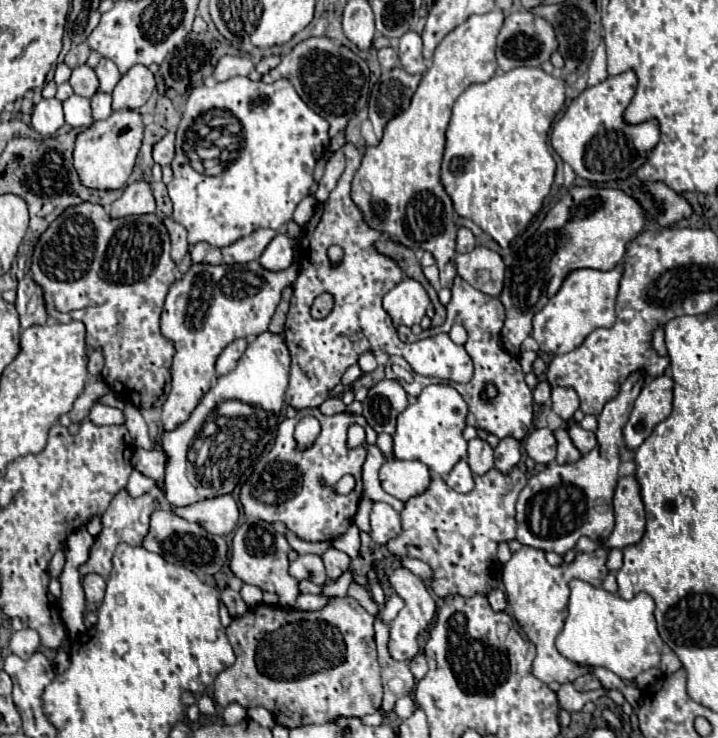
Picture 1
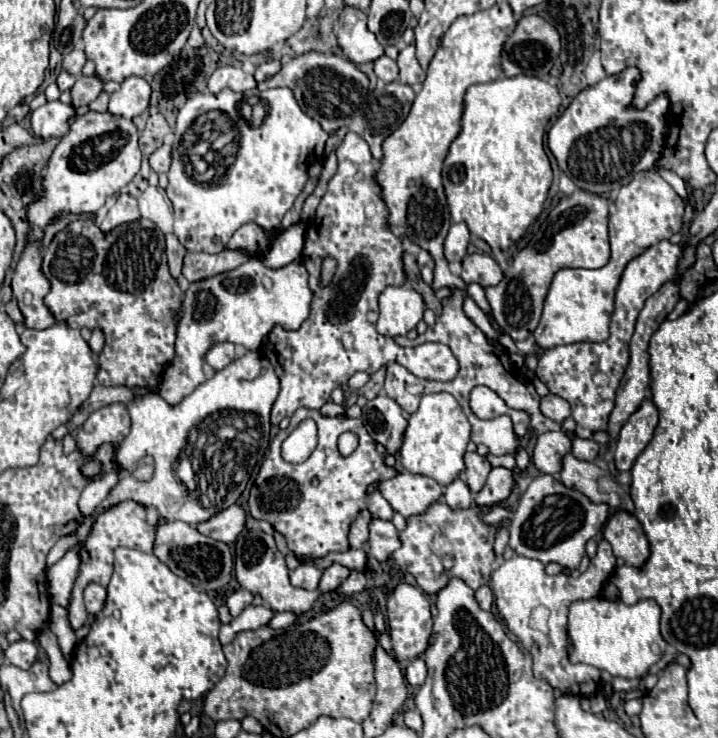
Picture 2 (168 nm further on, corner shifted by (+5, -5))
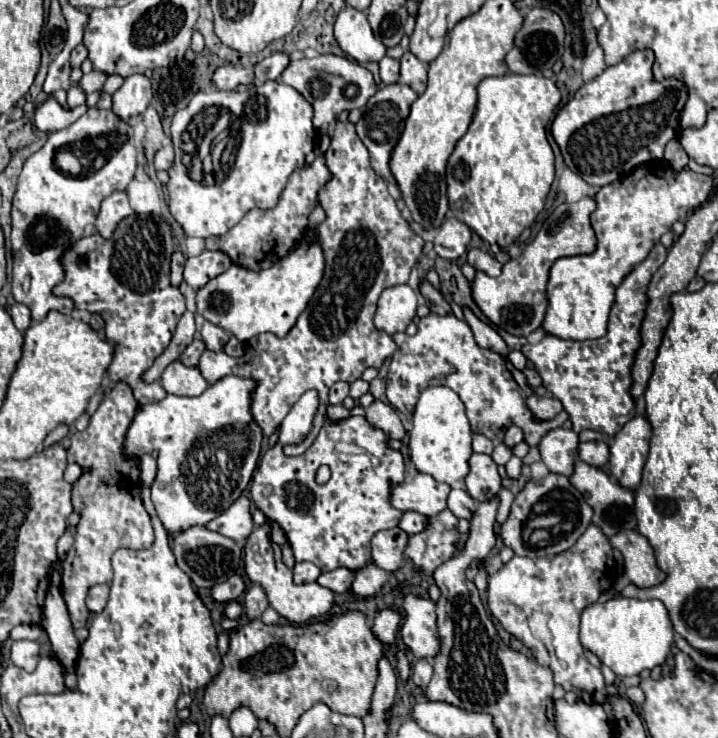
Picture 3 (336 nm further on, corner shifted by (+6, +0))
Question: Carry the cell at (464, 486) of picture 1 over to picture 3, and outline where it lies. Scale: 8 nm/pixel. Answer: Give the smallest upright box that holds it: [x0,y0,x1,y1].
[448,489,476,519]

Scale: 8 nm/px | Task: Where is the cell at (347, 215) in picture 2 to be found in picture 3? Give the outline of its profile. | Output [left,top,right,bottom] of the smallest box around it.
[198,123,424,437]

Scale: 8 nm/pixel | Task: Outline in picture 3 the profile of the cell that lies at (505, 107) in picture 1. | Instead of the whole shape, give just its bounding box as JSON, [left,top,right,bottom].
[446,73,560,249]

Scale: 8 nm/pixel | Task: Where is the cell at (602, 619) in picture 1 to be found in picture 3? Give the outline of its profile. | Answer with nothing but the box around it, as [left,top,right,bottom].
[580,597,674,677]

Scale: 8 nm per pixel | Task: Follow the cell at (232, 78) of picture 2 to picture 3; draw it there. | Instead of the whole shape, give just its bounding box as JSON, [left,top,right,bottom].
[212,65,254,89]

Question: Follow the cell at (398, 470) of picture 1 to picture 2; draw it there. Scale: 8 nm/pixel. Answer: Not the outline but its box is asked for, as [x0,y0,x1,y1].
[379,472,441,518]

